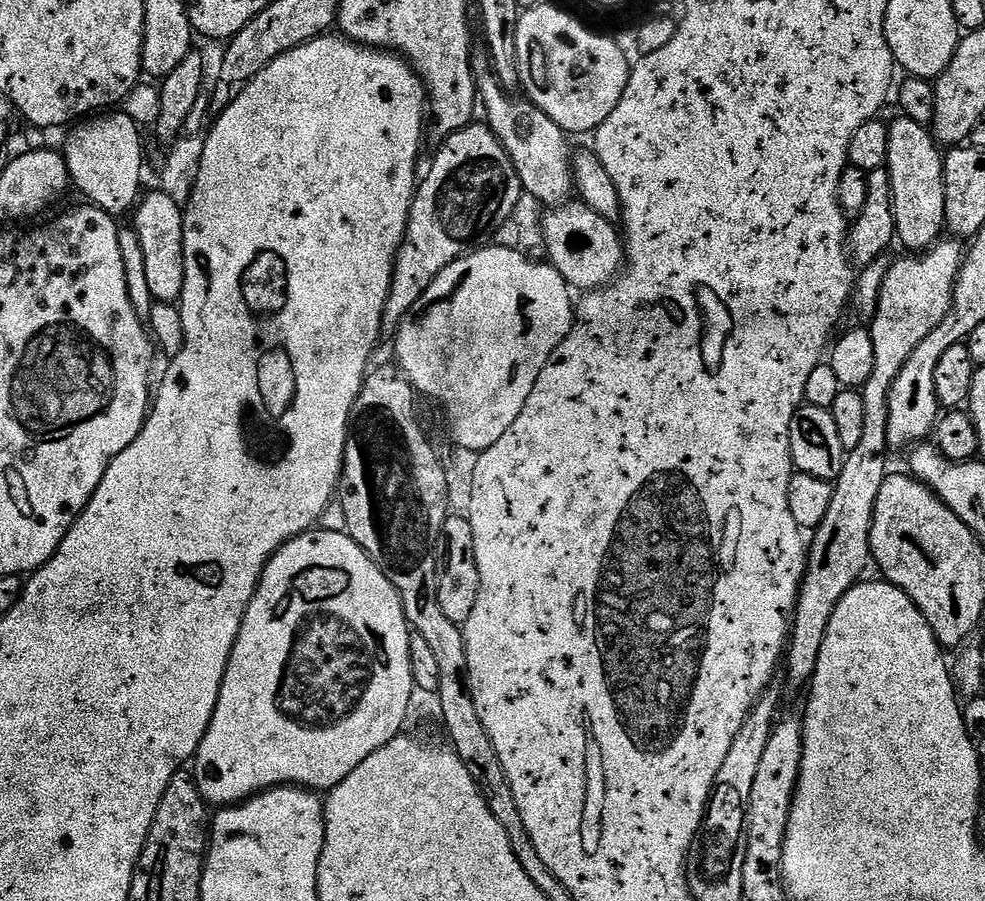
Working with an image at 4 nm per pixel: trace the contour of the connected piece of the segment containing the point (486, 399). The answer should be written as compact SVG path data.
M512 246L478 248L456 260L422 294L411 316L407 316L394 333L395 363L421 397L429 396L445 408L448 432L460 448L471 454L486 451L522 414L538 374L546 370L546 362L570 334L574 319L574 292L547 262L535 264Z

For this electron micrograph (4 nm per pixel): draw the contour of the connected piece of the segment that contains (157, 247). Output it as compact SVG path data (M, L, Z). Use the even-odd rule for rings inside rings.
M161 190L145 195L136 204L134 227L138 242L142 242L142 255L146 261L146 279L150 285L150 294L157 304L176 304L186 282L184 265L184 208L176 204L170 196Z

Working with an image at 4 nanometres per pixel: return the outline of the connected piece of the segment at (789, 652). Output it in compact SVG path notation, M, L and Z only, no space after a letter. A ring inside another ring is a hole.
M944 238L933 244L927 252L904 254L901 260L893 259L886 274L886 282L882 282L878 306L870 325L874 342L874 370L862 389L866 423L858 446L845 455L842 474L834 481L830 510L826 510L826 518L822 518L810 536L804 581L800 583L786 645L786 692L789 697L798 695L800 691L803 693L811 685L812 675L818 666L818 654L822 654L822 642L826 642L826 629L830 626L830 618L834 618L834 610L838 610L838 602L842 602L848 591L865 579L864 571L868 564L870 568L870 530L874 506L878 502L878 490L882 490L882 482L890 475L890 390L894 386L894 378L902 374L906 358L918 350L922 338L926 338L926 334L930 334L930 330L934 330L934 326L938 326L938 322L942 322L950 310L960 265L966 259L965 249L960 249L955 243L959 244L955 239Z

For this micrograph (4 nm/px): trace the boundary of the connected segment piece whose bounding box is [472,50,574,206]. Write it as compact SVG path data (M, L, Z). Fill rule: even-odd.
M476 50L472 53L472 72L476 76L476 95L482 105L482 116L488 125L488 129L498 138L498 142L510 154L510 162L514 162L514 170L520 179L520 187L525 193L528 192L536 200L548 204L544 206L559 206L573 195L574 185L572 182L572 157L573 149L568 149L569 133L561 130L556 123L536 107L531 100L521 98L515 100L515 95L505 92L504 87L496 81L496 75L492 72L492 65L488 59L488 53L484 50Z

